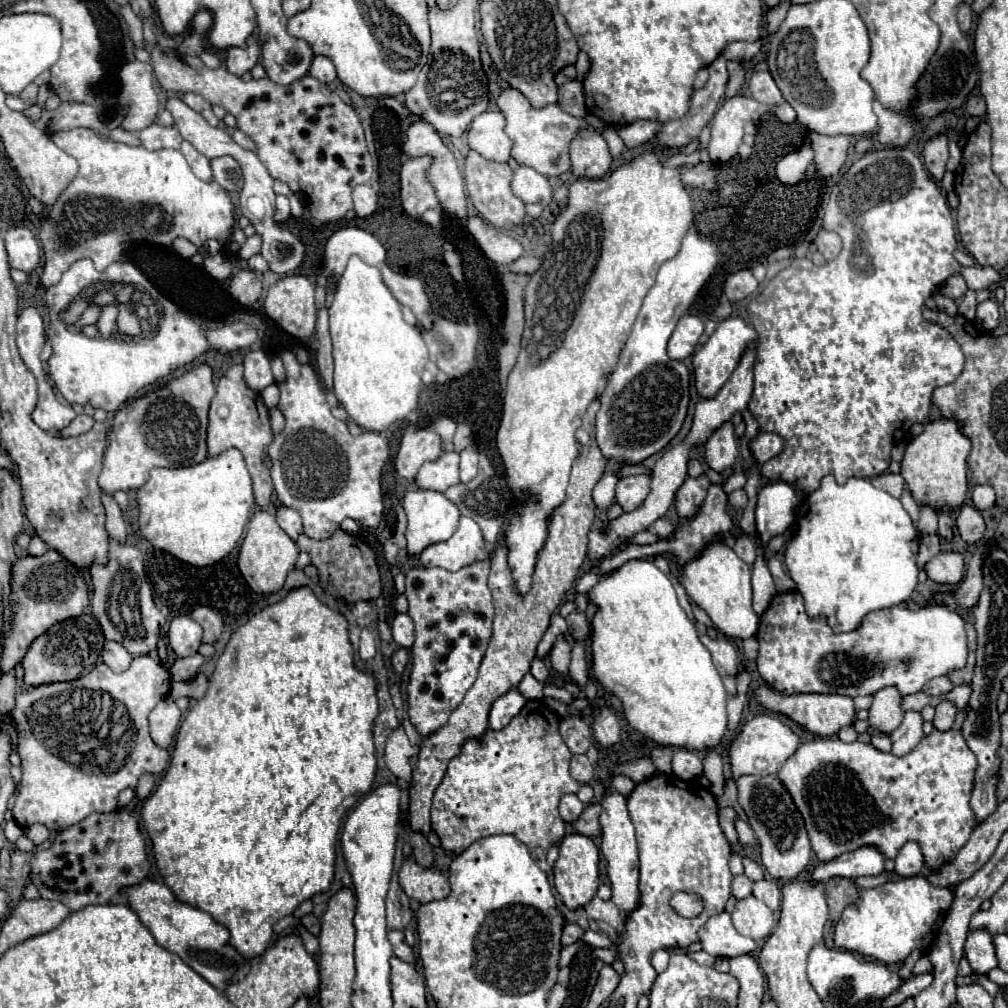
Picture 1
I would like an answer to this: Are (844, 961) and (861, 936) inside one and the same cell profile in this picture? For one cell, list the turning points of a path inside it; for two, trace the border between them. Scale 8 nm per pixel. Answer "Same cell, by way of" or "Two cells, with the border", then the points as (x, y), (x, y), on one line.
Two cells, with the border (836, 949), (845, 949), (854, 952), (856, 955), (866, 957), (866, 959), (875, 959), (877, 962), (882, 962), (883, 964), (886, 964), (891, 967)

